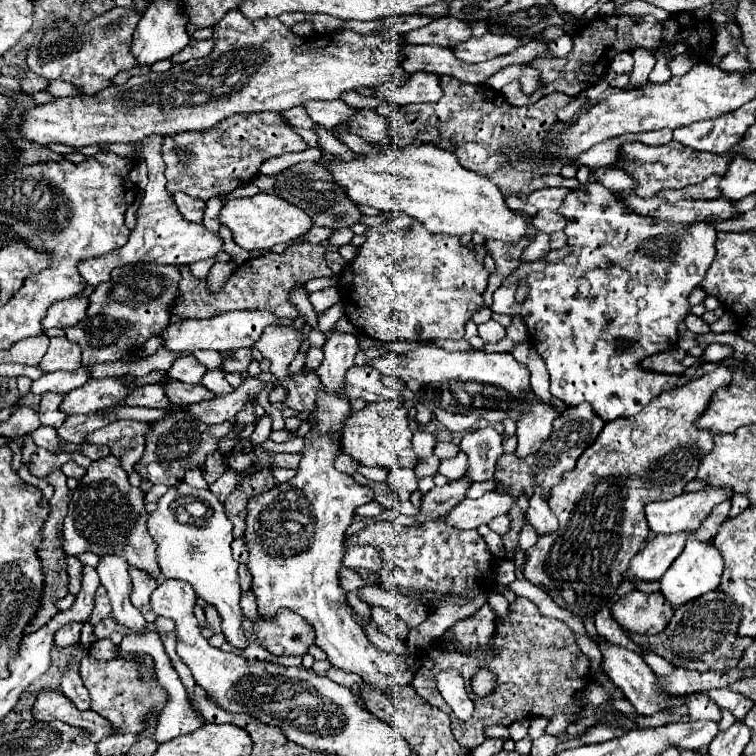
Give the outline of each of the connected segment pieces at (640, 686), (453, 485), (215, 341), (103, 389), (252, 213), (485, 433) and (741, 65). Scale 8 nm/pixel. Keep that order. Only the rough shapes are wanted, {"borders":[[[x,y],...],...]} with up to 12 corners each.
{"borders":[[[596,642],[602,668],[636,712],[652,716],[670,704],[636,652]],[[466,476],[422,496],[412,526],[444,516],[464,498]],[[226,312],[168,324],[170,352],[250,348],[270,312]],[[122,378],[88,380],[68,392],[64,414],[112,408],[132,386]],[[274,194],[226,200],[218,214],[248,252],[288,244],[312,228]],[[492,428],[466,432],[468,456],[472,481],[492,480],[502,436]],[[732,52],[722,58],[722,68],[728,72],[746,72],[746,56]]]}

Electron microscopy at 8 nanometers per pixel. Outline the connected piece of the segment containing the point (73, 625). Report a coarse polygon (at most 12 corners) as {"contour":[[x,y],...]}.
{"contour":[[70,622],[54,634],[56,646],[80,642],[82,622]]}

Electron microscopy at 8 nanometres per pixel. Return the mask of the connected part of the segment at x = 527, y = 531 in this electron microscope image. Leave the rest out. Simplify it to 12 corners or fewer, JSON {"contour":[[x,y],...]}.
{"contour":[[530,524],[520,532],[520,550],[526,552],[538,540]]}

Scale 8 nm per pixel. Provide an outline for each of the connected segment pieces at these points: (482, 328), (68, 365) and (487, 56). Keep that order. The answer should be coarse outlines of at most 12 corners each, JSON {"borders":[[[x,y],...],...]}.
{"borders":[[[488,320],[478,326],[480,338],[500,342],[506,330],[498,322]],[[50,338],[42,372],[76,370],[80,348],[68,338]],[[484,34],[454,46],[458,60],[476,64],[520,46],[516,36]]]}

